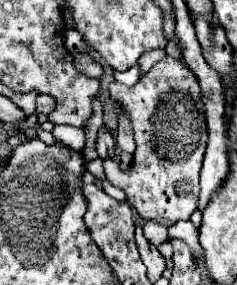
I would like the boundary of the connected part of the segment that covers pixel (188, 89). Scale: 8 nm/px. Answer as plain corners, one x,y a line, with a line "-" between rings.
167,56
157,62
147,74
143,74
133,86
111,82
109,96
127,110
137,150
133,154
133,164
129,172
125,172
123,176
107,176
107,180
127,194
127,202
137,210
143,220
159,220
159,224
167,228
179,220
189,220
189,216
197,208
199,172
207,148
207,116
203,110
203,96
197,76
181,58
177,60

